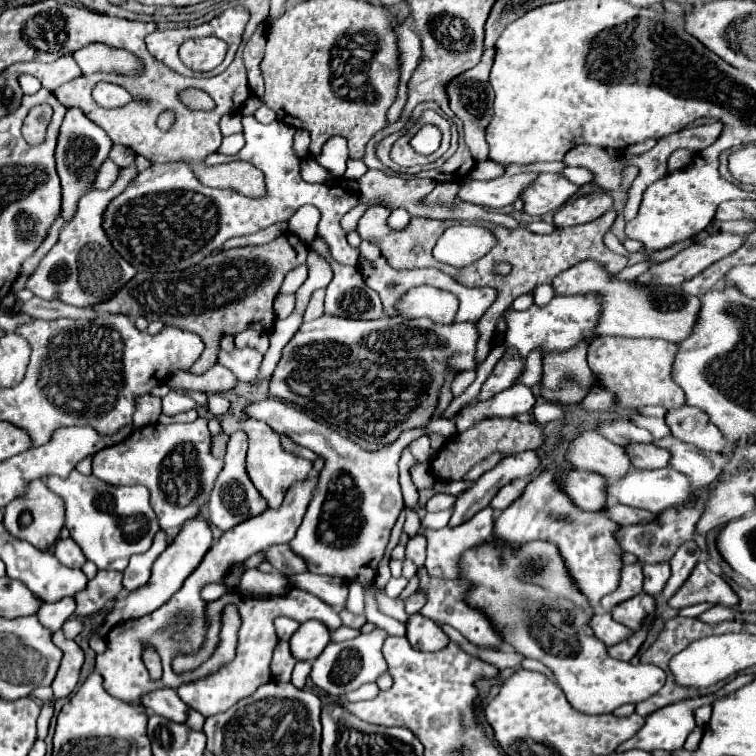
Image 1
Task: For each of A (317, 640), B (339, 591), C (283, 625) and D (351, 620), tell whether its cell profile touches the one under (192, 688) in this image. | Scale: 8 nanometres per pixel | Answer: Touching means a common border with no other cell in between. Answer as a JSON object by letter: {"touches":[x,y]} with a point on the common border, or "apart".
{"A":{"touches":[318,621]},"B":{"touches":[315,596]},"C":{"touches":[285,616]},"D":{"touches":[339,616]}}

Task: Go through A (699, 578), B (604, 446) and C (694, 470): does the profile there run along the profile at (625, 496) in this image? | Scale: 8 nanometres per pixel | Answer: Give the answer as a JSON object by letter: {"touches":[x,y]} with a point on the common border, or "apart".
{"A":"apart","B":{"touches":[621,477]},"C":{"touches":[683,474]}}

